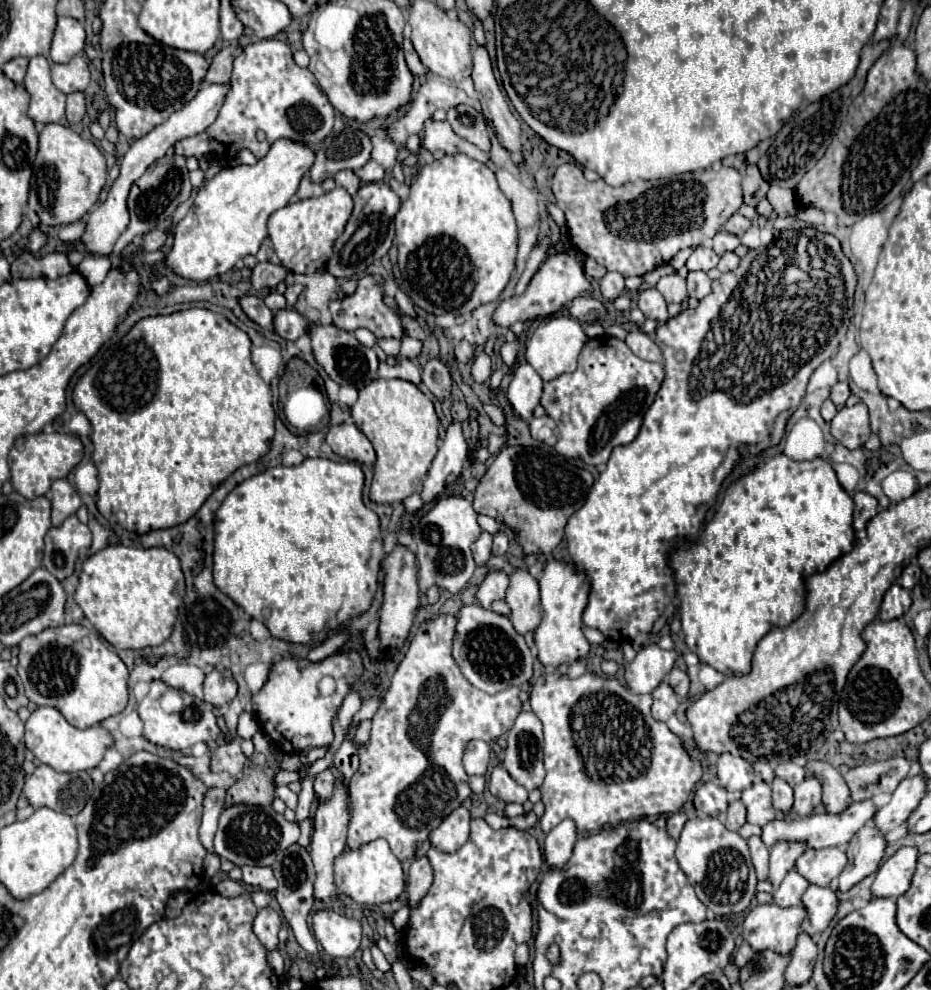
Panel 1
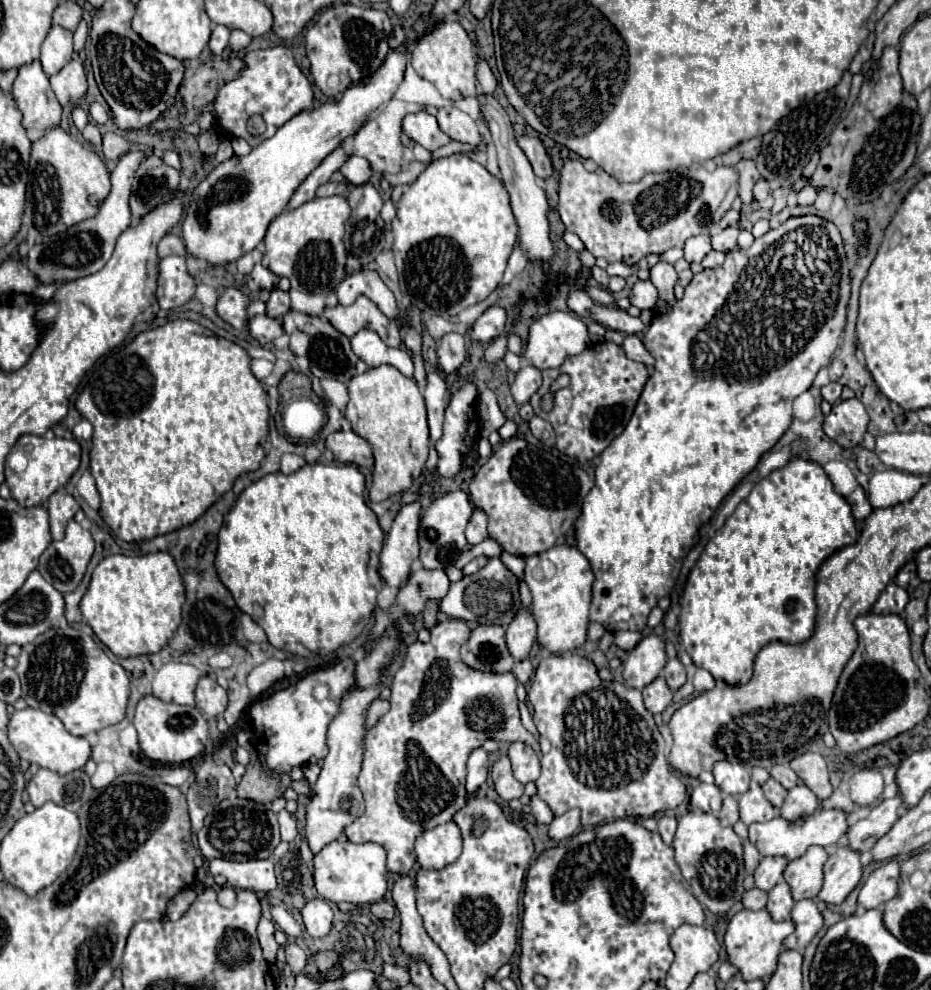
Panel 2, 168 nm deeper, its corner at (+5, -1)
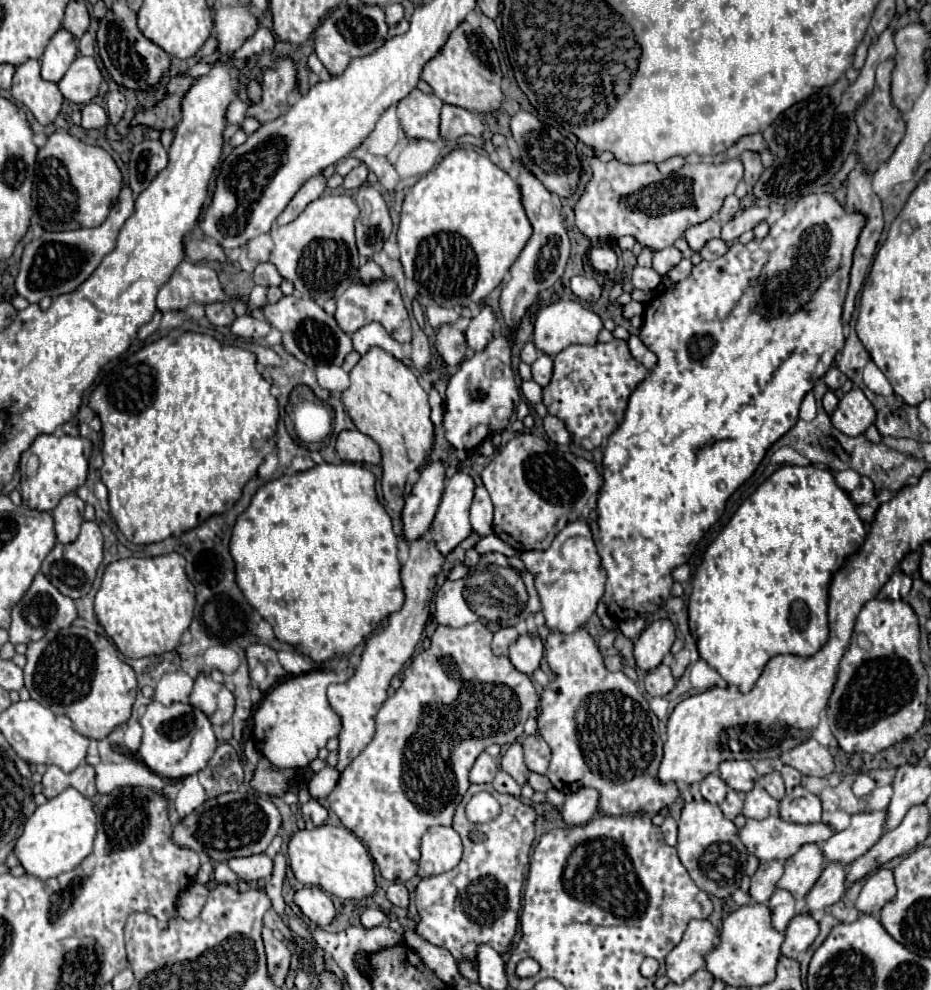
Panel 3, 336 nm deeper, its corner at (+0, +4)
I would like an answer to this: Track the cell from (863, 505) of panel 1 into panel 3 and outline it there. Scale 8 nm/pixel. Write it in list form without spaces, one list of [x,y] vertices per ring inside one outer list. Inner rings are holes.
[[[863,477],[861,479],[861,485],[857,487],[857,491],[851,493],[853,501],[855,503],[869,503],[873,497],[875,497],[875,489],[873,489],[873,483],[869,477]]]

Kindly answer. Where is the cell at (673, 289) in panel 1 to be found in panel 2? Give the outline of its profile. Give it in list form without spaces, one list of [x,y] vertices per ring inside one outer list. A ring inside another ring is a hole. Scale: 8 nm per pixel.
[[[658,262],[654,268],[650,268],[650,282],[656,286],[662,300],[666,300],[670,306],[676,302],[674,286],[678,282],[678,274],[672,264]]]

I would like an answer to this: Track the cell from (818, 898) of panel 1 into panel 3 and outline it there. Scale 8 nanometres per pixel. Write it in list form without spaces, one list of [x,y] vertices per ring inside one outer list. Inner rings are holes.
[[[795,915],[787,927],[785,941],[781,945],[781,955],[795,959],[799,953],[807,951],[807,947],[815,941],[819,933],[819,925],[809,915]]]

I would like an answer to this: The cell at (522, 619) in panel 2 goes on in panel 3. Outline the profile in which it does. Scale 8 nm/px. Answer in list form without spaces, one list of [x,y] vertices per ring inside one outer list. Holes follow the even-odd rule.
[[[521,635],[517,643],[509,647],[509,659],[513,667],[529,677],[539,669],[541,657],[543,657],[543,643],[539,637],[533,639],[529,635]]]

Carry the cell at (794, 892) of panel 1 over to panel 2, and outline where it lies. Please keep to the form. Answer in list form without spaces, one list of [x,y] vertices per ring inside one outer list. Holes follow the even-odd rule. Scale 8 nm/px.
[[[786,882],[776,884],[770,892],[768,892],[768,912],[772,914],[774,920],[786,920],[790,918],[794,906],[794,898],[792,898],[792,890],[788,888]]]

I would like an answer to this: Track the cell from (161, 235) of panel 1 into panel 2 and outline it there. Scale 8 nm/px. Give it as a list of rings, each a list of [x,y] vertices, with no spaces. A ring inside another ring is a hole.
[[[166,234],[160,244],[158,244],[158,258],[164,258],[164,256],[170,256],[170,254],[178,254],[178,256],[186,256],[186,250],[184,250],[184,244],[178,236],[174,234]]]

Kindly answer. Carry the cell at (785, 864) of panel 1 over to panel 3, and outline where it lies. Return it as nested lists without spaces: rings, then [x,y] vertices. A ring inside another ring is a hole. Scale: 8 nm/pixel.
[[[767,861],[761,863],[757,873],[751,877],[751,887],[749,887],[749,895],[755,903],[767,903],[773,895],[773,891],[777,889],[777,881],[783,875],[783,865],[779,861]]]

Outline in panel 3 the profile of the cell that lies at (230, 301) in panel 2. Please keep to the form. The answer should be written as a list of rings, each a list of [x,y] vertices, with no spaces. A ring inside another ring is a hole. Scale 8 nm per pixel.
[[[213,303],[213,305],[207,305],[205,307],[205,315],[207,315],[207,321],[211,325],[215,325],[215,327],[219,327],[219,325],[229,327],[233,323],[233,319],[235,319],[231,303]]]

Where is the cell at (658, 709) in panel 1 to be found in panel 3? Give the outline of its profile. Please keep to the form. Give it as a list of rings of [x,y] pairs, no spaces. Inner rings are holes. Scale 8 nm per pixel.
[[[665,663],[651,669],[645,677],[645,689],[649,695],[655,695],[655,697],[665,697],[675,685],[677,685],[677,681],[673,679],[671,669]]]

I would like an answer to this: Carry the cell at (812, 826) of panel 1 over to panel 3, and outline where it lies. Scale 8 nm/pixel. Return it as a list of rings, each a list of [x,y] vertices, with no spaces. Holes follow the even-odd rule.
[[[767,817],[763,821],[755,821],[755,819],[747,819],[745,827],[739,829],[739,839],[743,841],[743,845],[747,847],[747,851],[751,855],[755,855],[759,861],[785,861],[791,855],[797,853],[797,849],[801,845],[807,843],[823,843],[833,835],[831,827],[825,823],[811,823],[811,825],[797,825],[797,823],[787,823],[781,817]]]

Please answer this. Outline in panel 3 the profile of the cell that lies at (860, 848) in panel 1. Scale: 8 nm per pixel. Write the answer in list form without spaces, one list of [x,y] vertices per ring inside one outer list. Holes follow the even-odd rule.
[[[829,863],[821,873],[819,881],[813,885],[809,895],[805,897],[805,905],[799,911],[801,915],[813,915],[819,909],[831,907],[845,893],[845,865]]]

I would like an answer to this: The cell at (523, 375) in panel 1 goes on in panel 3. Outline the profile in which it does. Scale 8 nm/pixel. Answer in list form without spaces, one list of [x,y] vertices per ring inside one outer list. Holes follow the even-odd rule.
[[[545,353],[537,357],[537,361],[531,365],[533,369],[533,381],[537,381],[541,387],[545,387],[553,375],[553,359]]]

